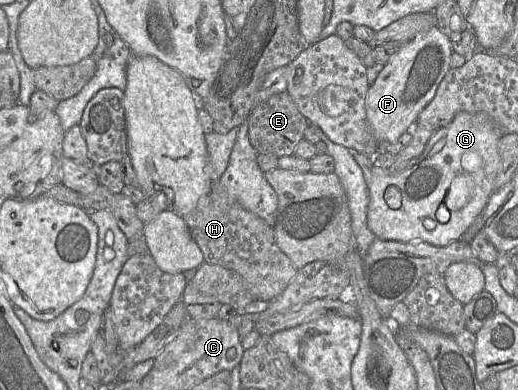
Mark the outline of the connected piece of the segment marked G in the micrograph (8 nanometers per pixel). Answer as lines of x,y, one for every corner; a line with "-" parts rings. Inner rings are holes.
459,112
452,122
437,128
423,153
415,163
403,171
388,174
374,164
374,156
350,149
361,167
369,191
367,225
376,238
400,242
424,241
434,246
446,246
460,240
475,219
485,209
494,191
494,182
501,169
498,143
502,134
485,113
-
445,203
451,211
450,220
440,223
436,218
438,207

